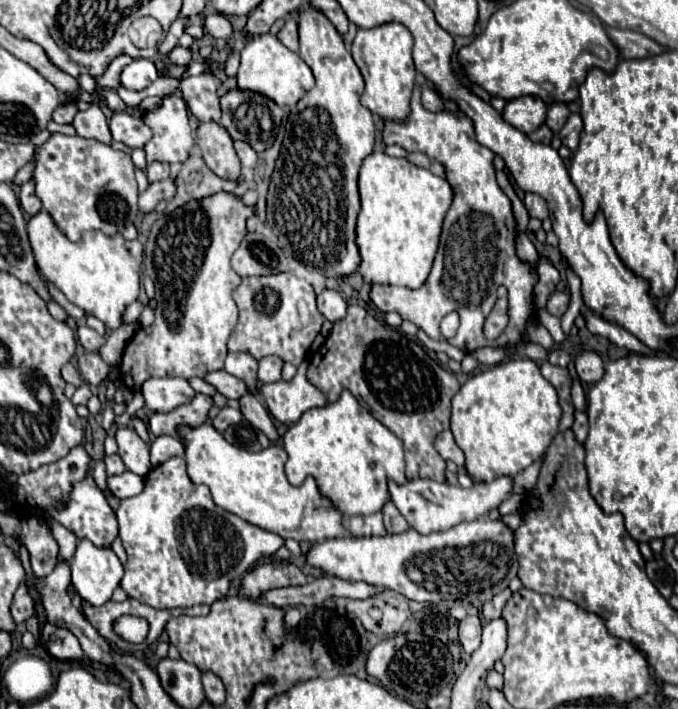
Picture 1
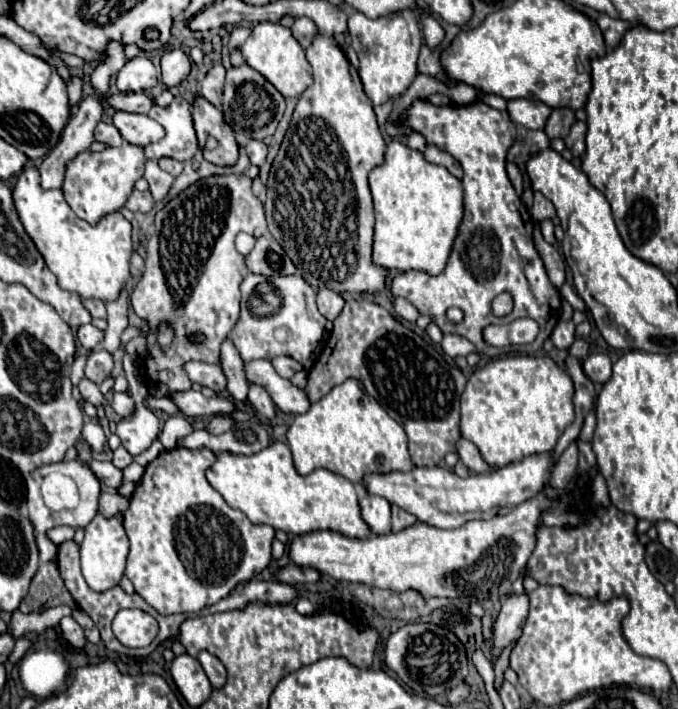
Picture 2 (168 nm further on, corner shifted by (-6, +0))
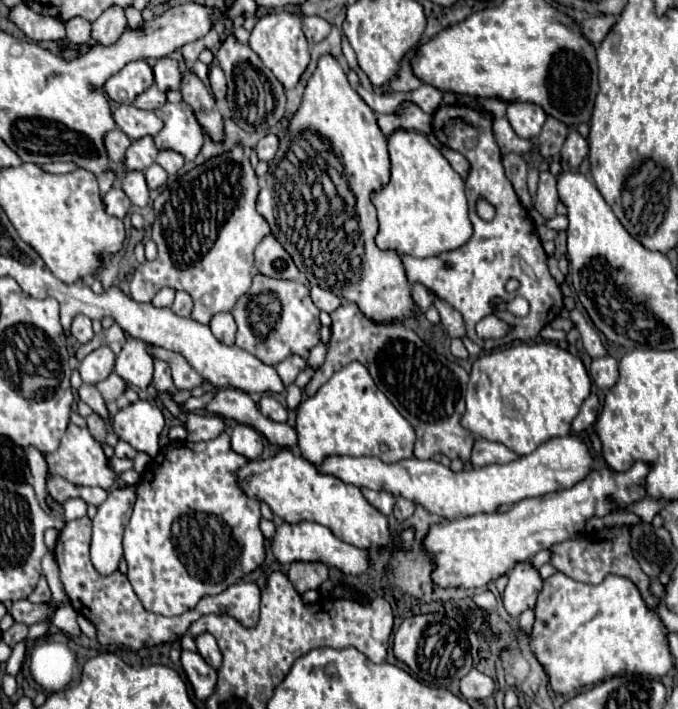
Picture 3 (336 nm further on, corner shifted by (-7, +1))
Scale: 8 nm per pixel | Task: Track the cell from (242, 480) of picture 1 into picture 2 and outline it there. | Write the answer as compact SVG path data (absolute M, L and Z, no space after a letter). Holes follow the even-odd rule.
M273 442L253 456L221 452L217 454L217 462L207 470L207 480L231 508L245 512L253 524L269 524L293 536L311 530L333 530L347 538L367 538L371 534L359 514L355 486L325 468L317 468L307 476L297 474L291 450L283 442Z

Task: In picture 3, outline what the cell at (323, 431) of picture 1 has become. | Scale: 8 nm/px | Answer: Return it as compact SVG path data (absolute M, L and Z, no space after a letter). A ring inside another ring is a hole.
M350 363L324 383L318 393L300 403L296 413L296 433L300 455L320 467L332 455L378 457L384 463L410 459L414 451L414 429L396 411L396 407L376 389L372 377L360 363Z

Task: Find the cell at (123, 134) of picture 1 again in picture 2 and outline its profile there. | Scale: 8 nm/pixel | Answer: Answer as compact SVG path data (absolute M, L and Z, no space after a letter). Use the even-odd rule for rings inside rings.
M117 110L113 114L113 124L117 126L117 130L127 142L139 144L139 146L159 142L165 134L163 126L145 114L131 114L131 112Z

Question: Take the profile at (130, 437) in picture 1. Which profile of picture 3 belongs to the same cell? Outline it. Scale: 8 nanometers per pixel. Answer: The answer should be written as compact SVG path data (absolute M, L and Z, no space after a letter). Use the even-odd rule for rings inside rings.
M136 401L134 405L128 405L116 413L112 427L118 439L130 443L136 451L144 451L150 457L156 457L160 451L158 437L164 429L164 415L156 405Z

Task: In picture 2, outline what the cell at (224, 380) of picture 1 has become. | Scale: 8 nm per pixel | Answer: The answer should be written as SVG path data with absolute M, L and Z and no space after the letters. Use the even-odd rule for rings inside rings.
M191 360L191 362L185 362L183 370L185 370L185 374L189 376L191 382L207 386L207 388L215 390L217 394L225 392L225 388L227 388L225 374L223 374L223 370L217 364L207 364L207 362Z

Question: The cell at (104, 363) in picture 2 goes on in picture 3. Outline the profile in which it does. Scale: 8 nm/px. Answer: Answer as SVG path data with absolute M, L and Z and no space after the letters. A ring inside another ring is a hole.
M100 347L96 351L92 351L80 365L80 375L84 383L100 383L104 381L112 369L114 369L114 353L110 347Z

